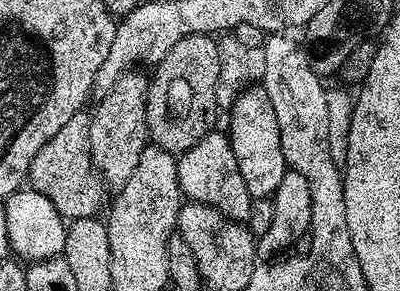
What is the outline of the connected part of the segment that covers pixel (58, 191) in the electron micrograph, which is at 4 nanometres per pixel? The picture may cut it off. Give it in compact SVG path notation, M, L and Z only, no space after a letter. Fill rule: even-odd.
M85 110L77 111L72 121L68 121L68 125L64 125L60 133L56 133L56 137L32 157L28 183L36 193L48 197L66 221L92 219L99 214L102 202L103 207L107 202L107 188L102 176L95 171L94 158L90 155L90 115Z

